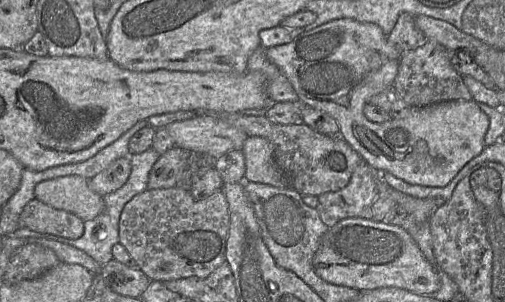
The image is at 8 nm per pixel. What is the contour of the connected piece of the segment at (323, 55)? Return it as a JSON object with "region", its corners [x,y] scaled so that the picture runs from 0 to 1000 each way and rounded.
{"region":[[[693,60],[657,66],[618,99],[600,103],[568,146],[527,162],[527,185],[574,272],[592,334],[659,387],[671,411],[671,450],[727,546],[752,573],[770,570],[816,613],[879,619],[960,490],[958,454],[968,424],[968,387],[939,331],[895,331],[844,354],[814,354],[806,384],[762,407],[735,404],[725,391],[721,354],[733,328],[780,285],[794,195],[745,79]]]}

